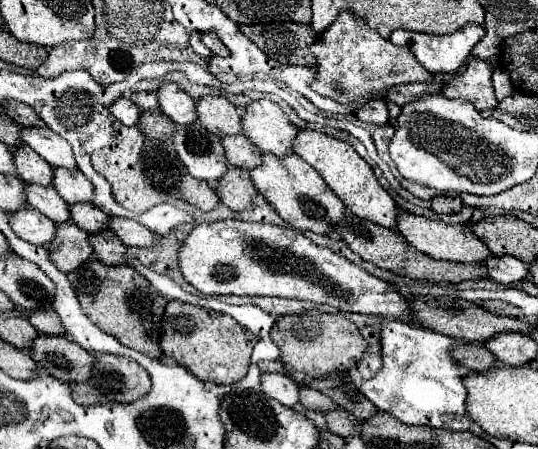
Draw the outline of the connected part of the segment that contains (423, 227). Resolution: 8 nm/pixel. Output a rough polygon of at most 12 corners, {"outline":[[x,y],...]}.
{"outline":[[398,216],[400,234],[420,252],[462,264],[492,256],[466,226]]}

